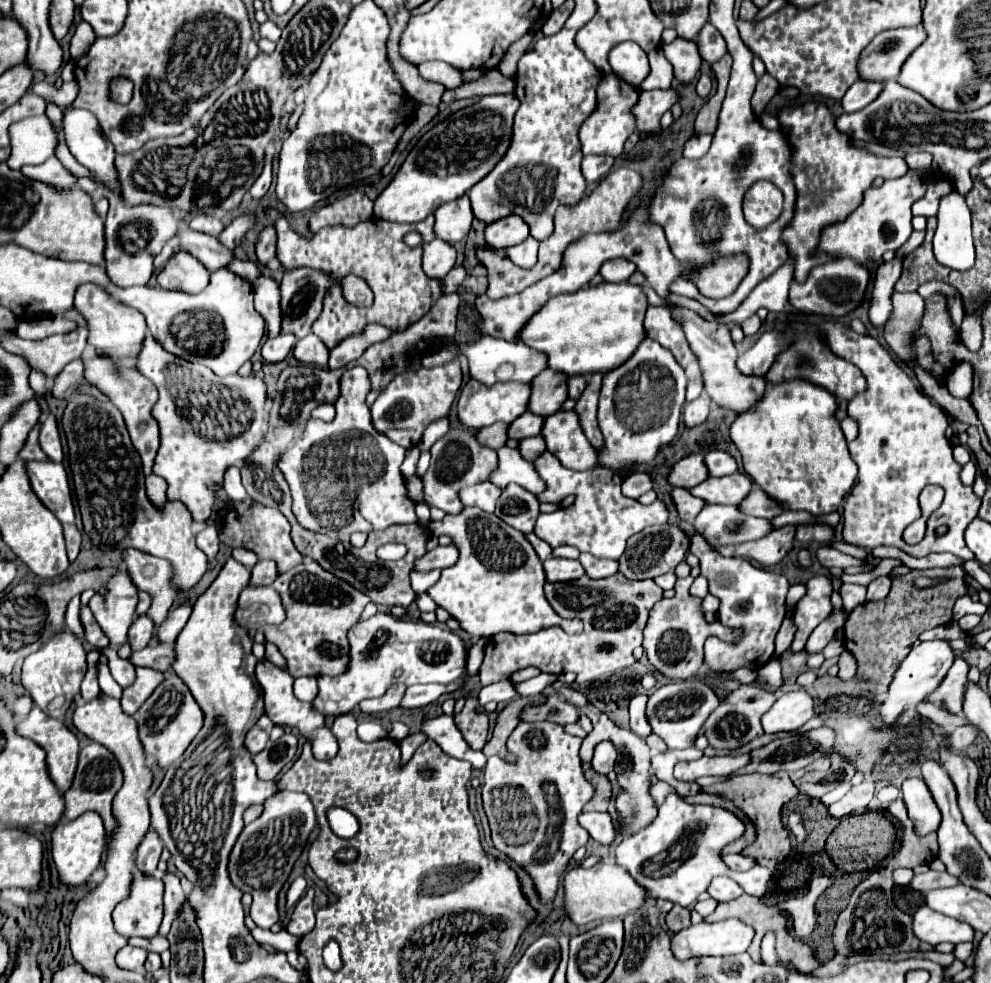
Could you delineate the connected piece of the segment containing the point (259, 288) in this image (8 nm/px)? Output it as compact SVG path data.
M257 275L253 279L253 291L255 291L255 309L267 323L267 337L273 339L279 335L281 329L281 309L279 309L279 285L267 277L267 275Z

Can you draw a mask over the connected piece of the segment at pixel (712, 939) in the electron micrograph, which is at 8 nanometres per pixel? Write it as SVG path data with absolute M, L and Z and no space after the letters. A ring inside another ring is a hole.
M737 919L699 923L677 931L671 937L671 951L679 961L687 961L693 957L735 955L747 951L753 935L753 929Z

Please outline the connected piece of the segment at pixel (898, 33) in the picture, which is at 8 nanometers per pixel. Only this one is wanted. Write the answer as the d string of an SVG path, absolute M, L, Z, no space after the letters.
M921 25L879 33L859 55L859 79L887 83L899 75L903 61L925 41Z

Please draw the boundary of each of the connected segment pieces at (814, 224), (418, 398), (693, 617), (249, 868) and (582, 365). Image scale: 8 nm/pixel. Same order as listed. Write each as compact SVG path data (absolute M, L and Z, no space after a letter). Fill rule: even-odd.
M805 103L795 109L783 109L779 117L781 127L789 129L789 145L791 145L791 173L795 177L797 187L797 207L795 217L783 231L783 241L789 247L789 253L795 255L795 281L803 283L813 265L827 263L829 257L819 253L815 259L809 255L817 243L821 227L827 223L835 223L845 219L863 197L863 191L871 185L875 177L895 179L903 177L909 167L901 157L875 157L869 151L853 149L849 145L849 137L835 129L835 117L827 111L825 105ZM797 111L797 117L793 113Z
M457 361L431 369L421 367L419 371L397 375L385 389L385 393L379 395L371 405L373 427L405 449L417 447L427 425L433 423L435 419L447 417L459 387L461 387L461 367Z
M693 577L677 579L675 597L661 599L651 609L647 627L643 631L643 647L649 657L649 663L671 681L687 681L697 675L699 669L691 669L691 657L703 657L703 643L711 633L709 621L701 613L701 599L689 595Z
M277 791L271 799L265 801L263 807L265 807L263 815L257 821L245 825L245 829L241 831L229 857L231 859L229 875L235 887L239 887L241 891L251 891L253 903L249 915L255 921L255 925L261 929L271 929L271 925L279 921L277 893L287 881L317 821L315 821L313 803L309 801L307 795L301 793Z
M601 283L597 287L585 287L575 293L555 295L551 297L529 321L523 331L519 331L519 341L529 345L531 349L543 351L547 355L547 367L553 371L563 371L565 375L591 375L591 373L607 373L621 363L625 363L641 339L645 337L643 317L647 309L647 299L639 285L623 283Z

